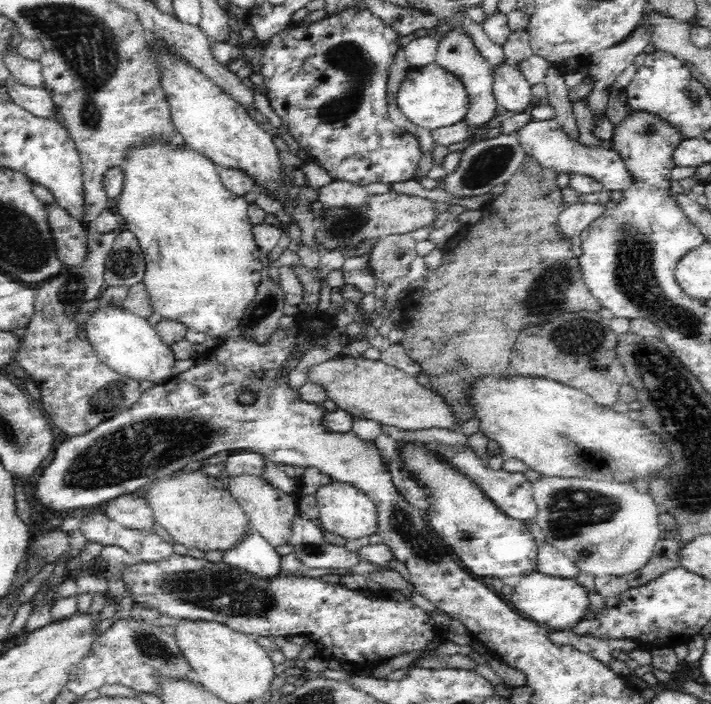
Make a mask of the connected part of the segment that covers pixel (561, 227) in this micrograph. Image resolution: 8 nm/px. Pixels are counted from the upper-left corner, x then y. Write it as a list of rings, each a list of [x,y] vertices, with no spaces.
[[[582,203],[569,205],[557,216],[556,228],[563,238],[578,236],[599,215],[605,207],[602,204]]]

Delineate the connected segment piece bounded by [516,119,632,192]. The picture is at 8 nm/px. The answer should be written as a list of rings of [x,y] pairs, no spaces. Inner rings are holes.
[[[534,119],[522,130],[516,131],[526,155],[532,155],[540,165],[552,169],[559,174],[580,173],[595,178],[603,185],[603,189],[610,192],[624,190],[630,180],[624,161],[609,145],[607,146],[582,146],[578,140],[570,140],[562,130],[556,119],[538,120]]]

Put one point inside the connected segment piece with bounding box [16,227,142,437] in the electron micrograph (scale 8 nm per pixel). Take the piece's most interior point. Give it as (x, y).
(78, 391)

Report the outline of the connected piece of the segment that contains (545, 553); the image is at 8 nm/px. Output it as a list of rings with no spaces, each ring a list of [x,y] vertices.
[[[542,542],[537,544],[537,557],[534,571],[550,576],[560,576],[562,578],[575,578],[577,568],[574,563],[558,550],[558,547]]]

